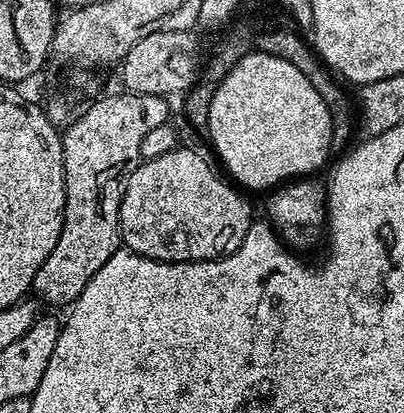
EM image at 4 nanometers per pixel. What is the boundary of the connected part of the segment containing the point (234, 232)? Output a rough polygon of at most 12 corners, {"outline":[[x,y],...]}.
{"outline":[[184,145],[136,164],[122,244],[164,263],[222,259],[248,201]]}

